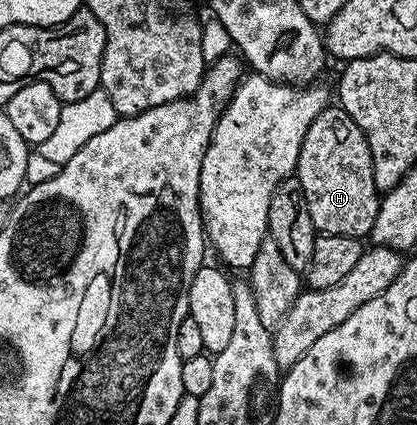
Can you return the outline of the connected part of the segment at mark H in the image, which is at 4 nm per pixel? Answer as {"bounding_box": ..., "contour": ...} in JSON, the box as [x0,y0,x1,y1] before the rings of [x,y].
{"bounding_box":[295,109,381,239],"contour":[[[324,109],[315,123],[307,127],[295,176],[318,234],[362,239],[372,234],[381,197],[375,187],[371,147],[367,147],[365,132],[349,118],[345,109]]]}

